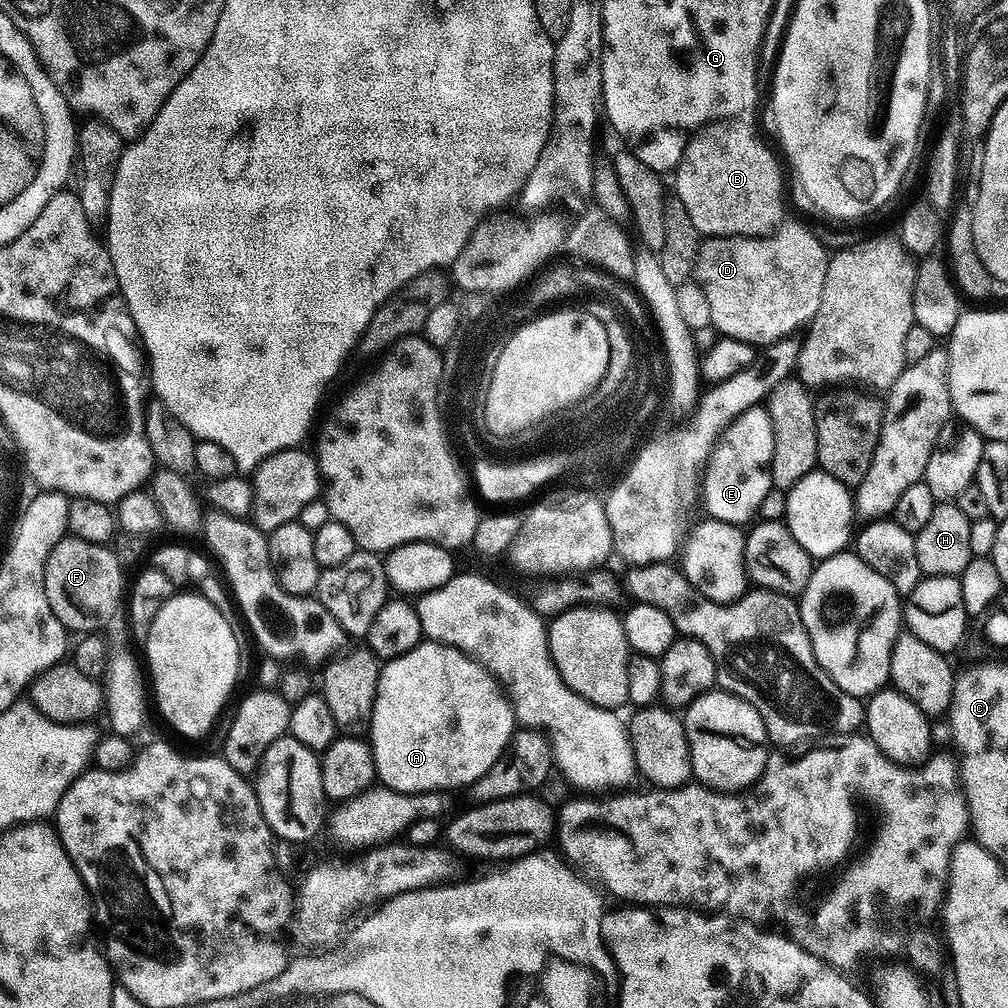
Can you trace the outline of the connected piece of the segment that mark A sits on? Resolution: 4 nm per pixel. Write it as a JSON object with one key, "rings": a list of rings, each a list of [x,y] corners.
{"rings":[[[422,642],[418,646],[414,646],[414,650],[387,661],[381,667],[370,725],[370,743],[376,775],[383,787],[392,788],[395,792],[443,792],[453,790],[452,788],[467,789],[475,780],[482,778],[482,774],[486,774],[490,770],[490,766],[494,766],[494,762],[498,762],[498,758],[504,754],[517,727],[512,701],[508,699],[507,691],[500,687],[500,681],[495,676],[492,676],[477,660],[473,660],[462,650],[451,648],[445,644]]]}

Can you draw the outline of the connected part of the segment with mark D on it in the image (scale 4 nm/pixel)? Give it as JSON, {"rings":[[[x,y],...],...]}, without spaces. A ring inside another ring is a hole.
{"rings":[[[788,223],[766,236],[718,236],[701,243],[694,280],[710,302],[711,327],[721,337],[769,346],[795,337],[818,314],[830,252],[806,225]]]}

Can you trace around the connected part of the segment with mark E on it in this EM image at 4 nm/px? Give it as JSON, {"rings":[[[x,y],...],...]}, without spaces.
{"rings":[[[767,407],[746,410],[720,437],[704,476],[704,508],[709,517],[727,524],[747,525],[757,519],[762,498],[773,491],[774,426]]]}

